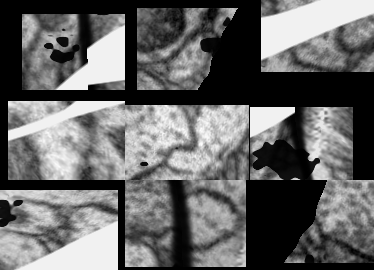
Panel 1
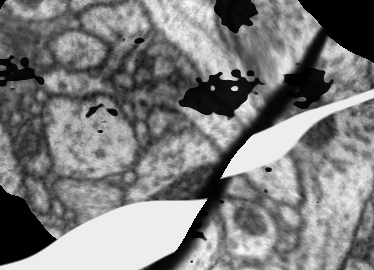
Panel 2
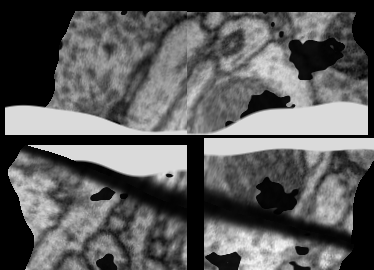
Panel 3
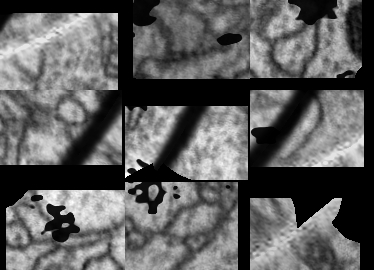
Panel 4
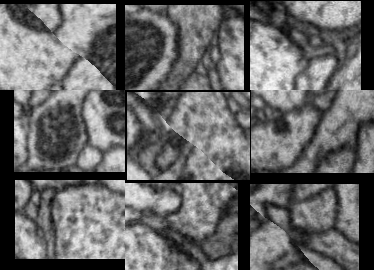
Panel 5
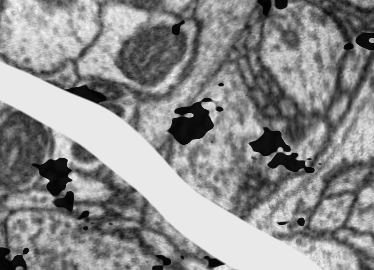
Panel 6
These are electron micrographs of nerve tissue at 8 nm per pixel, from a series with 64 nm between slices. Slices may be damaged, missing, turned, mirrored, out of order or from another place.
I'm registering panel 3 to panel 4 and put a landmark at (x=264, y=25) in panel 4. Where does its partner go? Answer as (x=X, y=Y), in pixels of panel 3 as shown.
(x=97, y=246)

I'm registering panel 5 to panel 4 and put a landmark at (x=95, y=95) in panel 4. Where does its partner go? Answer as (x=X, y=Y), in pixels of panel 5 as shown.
(x=99, y=124)

